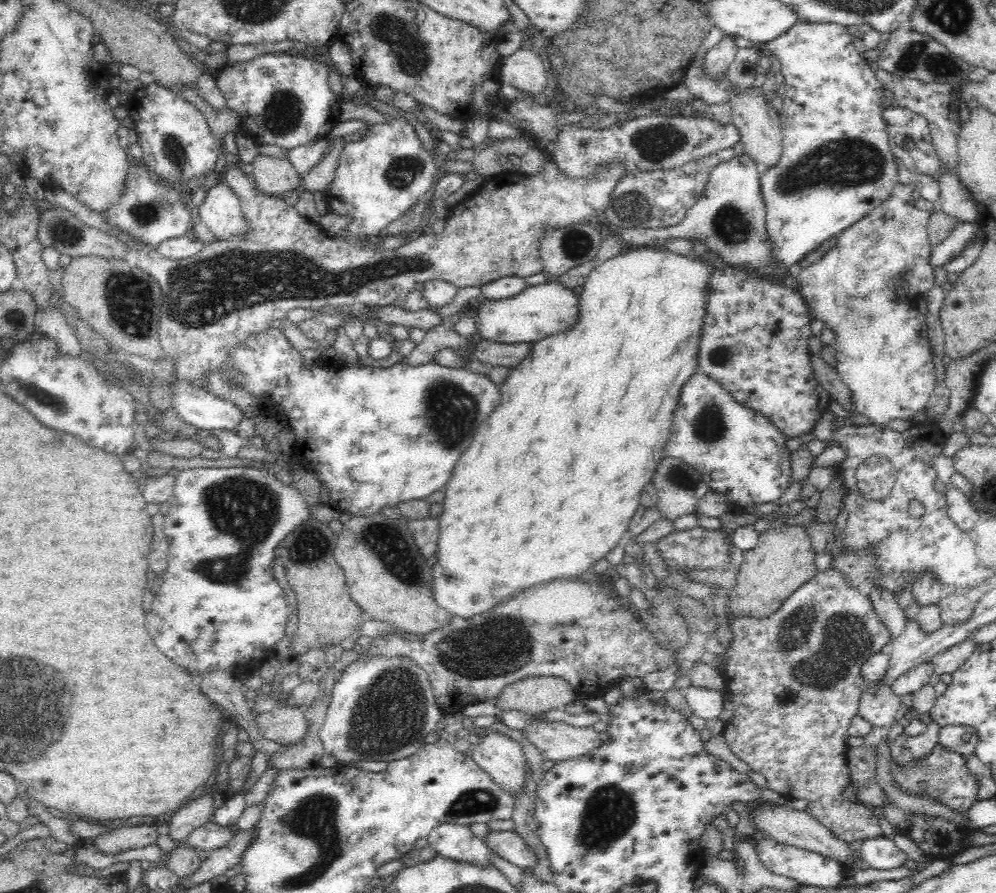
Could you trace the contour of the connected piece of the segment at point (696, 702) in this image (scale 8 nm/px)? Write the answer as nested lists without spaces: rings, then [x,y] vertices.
[[[689,686],[685,695],[691,714],[704,720],[707,724],[706,729],[709,729],[718,718],[720,719],[725,702],[720,691]]]

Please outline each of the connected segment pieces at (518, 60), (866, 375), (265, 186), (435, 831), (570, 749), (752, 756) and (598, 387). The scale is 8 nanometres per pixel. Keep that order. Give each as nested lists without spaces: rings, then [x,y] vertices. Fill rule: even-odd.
[[[518,50],[508,57],[502,58],[498,68],[498,78],[500,82],[513,86],[522,94],[542,94],[544,89],[549,86],[552,81],[547,60],[538,52]]]
[[[897,183],[892,190],[892,196],[882,206],[872,210],[868,216],[864,216],[860,222],[856,222],[848,227],[844,232],[836,236],[837,242],[832,250],[827,252],[822,259],[802,269],[798,274],[798,282],[800,294],[805,298],[805,302],[809,307],[810,313],[814,318],[820,319],[825,324],[825,328],[830,328],[835,333],[835,343],[833,344],[835,353],[835,371],[838,378],[848,387],[851,394],[851,408],[856,412],[866,416],[870,421],[870,425],[878,428],[888,426],[892,420],[906,420],[924,408],[926,403],[932,398],[936,386],[936,366],[934,366],[934,356],[930,352],[930,339],[928,339],[928,326],[926,325],[926,303],[924,303],[924,295],[926,291],[934,286],[933,269],[928,266],[928,259],[932,246],[928,244],[926,227],[930,218],[930,211],[920,211],[914,207],[914,200],[910,197],[911,192],[915,189],[914,184],[903,185]]]
[[[260,154],[253,161],[255,187],[266,196],[276,197],[289,190],[303,190],[303,178],[287,159]]]
[[[441,824],[432,829],[428,838],[429,846],[437,854],[455,860],[467,862],[472,866],[491,866],[490,849],[481,837],[474,836],[466,825]]]
[[[565,722],[534,723],[525,736],[538,747],[545,760],[564,762],[586,757],[588,752],[600,748],[602,742],[593,727],[574,727]]]
[[[826,569],[824,572],[817,572],[807,584],[798,588],[787,600],[784,605],[778,608],[778,612],[772,613],[772,616],[758,620],[757,618],[732,618],[729,620],[729,628],[733,634],[729,647],[731,659],[725,668],[724,677],[726,685],[730,688],[735,714],[733,719],[725,724],[723,732],[724,743],[730,748],[730,752],[748,764],[750,770],[762,774],[766,779],[766,788],[780,794],[782,798],[798,798],[808,802],[805,811],[811,814],[820,824],[824,825],[838,840],[850,844],[856,840],[864,840],[881,834],[878,826],[878,815],[868,808],[864,803],[851,799],[847,794],[849,784],[849,768],[847,767],[846,751],[848,749],[847,740],[844,735],[847,734],[851,720],[857,715],[857,708],[862,692],[866,690],[866,683],[860,678],[859,670],[864,661],[889,642],[888,629],[880,624],[878,615],[873,611],[872,603],[864,590],[850,588],[848,580],[845,580],[839,572]]]
[[[627,247],[617,258],[606,261],[592,270],[584,287],[578,290],[580,322],[568,332],[548,336],[533,343],[532,352],[522,364],[512,369],[508,380],[500,387],[498,408],[480,425],[472,446],[460,456],[450,480],[444,486],[442,514],[437,517],[438,533],[435,562],[431,566],[432,595],[436,604],[450,616],[470,618],[504,602],[512,590],[531,588],[540,582],[573,578],[591,571],[598,560],[614,550],[627,534],[630,522],[639,510],[644,488],[651,483],[656,468],[665,456],[665,446],[682,385],[697,371],[697,348],[700,342],[700,325],[705,311],[707,278],[718,267],[710,257],[680,257],[655,247]]]

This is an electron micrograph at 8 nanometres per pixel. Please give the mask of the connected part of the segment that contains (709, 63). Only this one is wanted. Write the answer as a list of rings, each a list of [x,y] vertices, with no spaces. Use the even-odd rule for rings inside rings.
[[[727,36],[720,44],[709,49],[701,64],[702,74],[720,83],[720,80],[727,76],[730,64],[734,62],[738,47],[734,43],[732,36]]]

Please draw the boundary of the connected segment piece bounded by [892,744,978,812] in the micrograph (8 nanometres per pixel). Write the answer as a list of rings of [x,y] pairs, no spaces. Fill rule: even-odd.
[[[936,744],[932,754],[926,756],[924,760],[920,760],[920,762],[904,766],[904,768],[899,768],[895,762],[892,762],[894,780],[908,794],[924,794],[939,803],[950,806],[950,808],[966,812],[967,808],[978,798],[976,796],[977,784],[972,776],[967,773],[964,759],[964,756],[960,756],[955,752],[948,752],[939,744]]]

